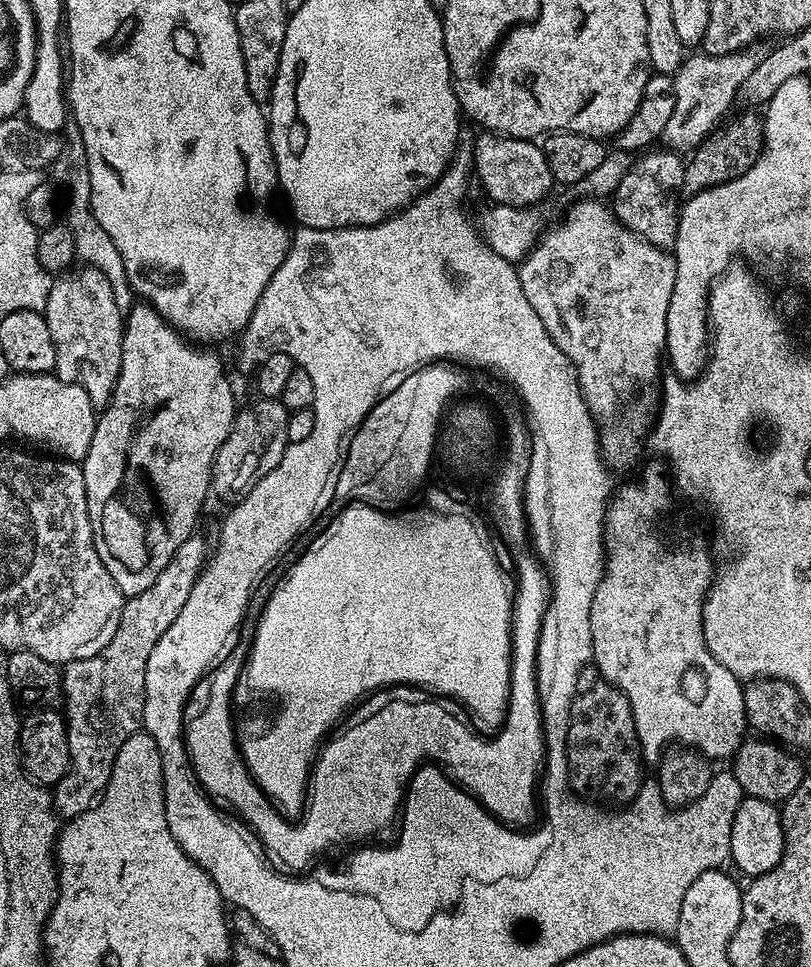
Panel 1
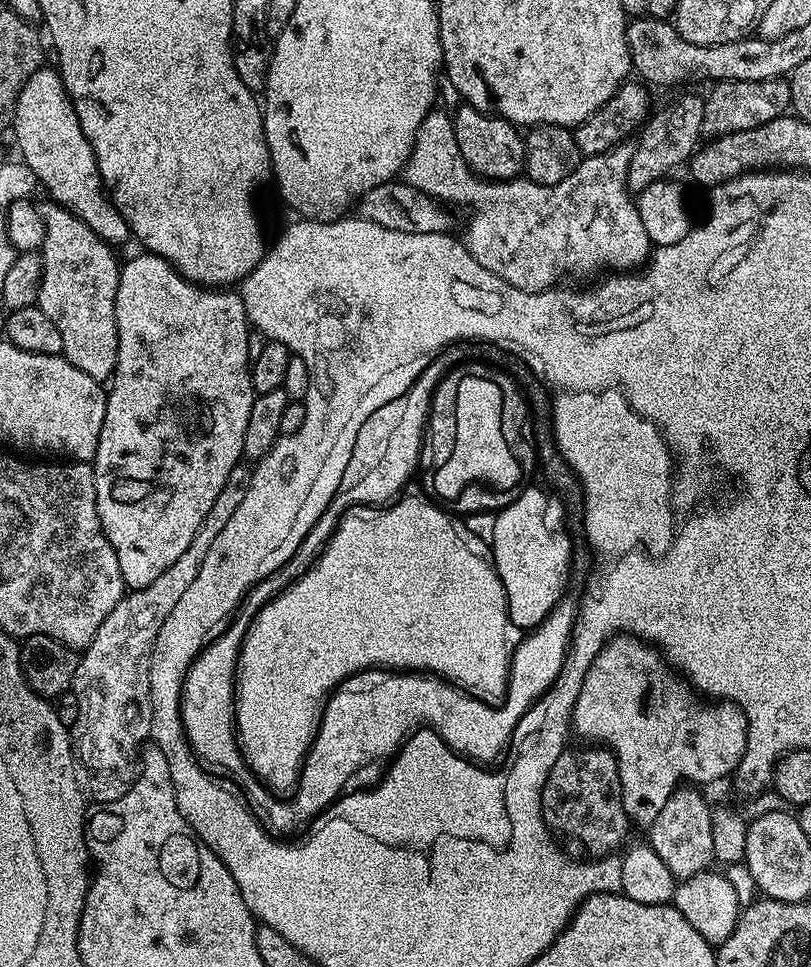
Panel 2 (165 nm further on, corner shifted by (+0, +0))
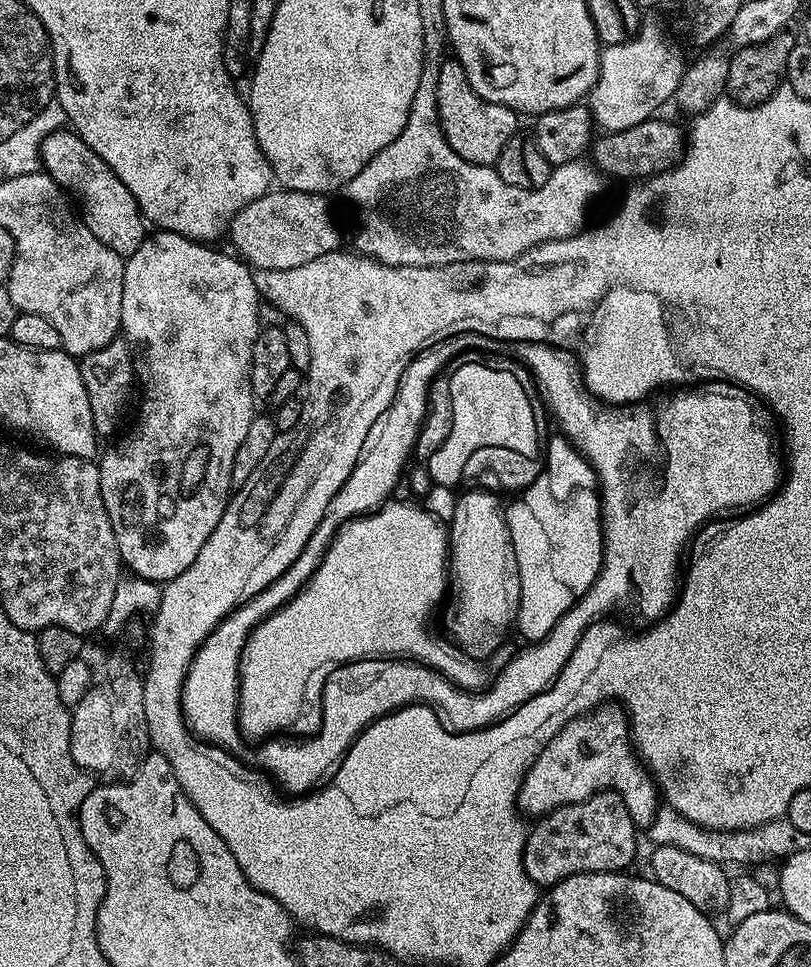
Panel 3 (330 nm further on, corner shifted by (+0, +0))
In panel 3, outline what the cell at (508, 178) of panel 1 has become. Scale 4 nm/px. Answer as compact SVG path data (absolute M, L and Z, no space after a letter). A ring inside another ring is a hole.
M455 58L443 61L438 70L438 118L446 142L466 162L495 165L502 146L517 135L517 113L511 108L490 102L472 90L466 74Z

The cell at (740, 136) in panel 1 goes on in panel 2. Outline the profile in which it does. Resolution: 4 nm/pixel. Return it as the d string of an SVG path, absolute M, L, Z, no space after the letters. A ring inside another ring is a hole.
M787 79L763 80L718 80L711 85L708 96L703 97L704 136L715 138L742 130L754 130L774 118L785 115L792 102L792 86Z

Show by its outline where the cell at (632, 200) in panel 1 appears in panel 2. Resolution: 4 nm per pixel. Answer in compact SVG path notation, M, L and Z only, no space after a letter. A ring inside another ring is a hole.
M698 95L680 96L677 100L669 102L665 108L657 107L649 115L644 127L635 141L636 150L634 158L630 160L628 171L628 190L638 194L650 186L650 182L658 182L671 177L672 172L680 163L691 161L704 136L702 118L704 117L704 101ZM640 139L640 140L639 140Z

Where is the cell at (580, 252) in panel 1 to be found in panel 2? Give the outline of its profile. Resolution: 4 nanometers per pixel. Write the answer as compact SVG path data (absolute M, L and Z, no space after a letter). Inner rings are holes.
M433 110L426 114L422 126L418 126L416 145L412 148L402 176L407 183L438 201L453 200L456 204L476 208L468 220L462 243L476 259L478 266L490 270L518 290L541 292L557 287L567 272L572 276L592 276L595 272L603 273L605 270L624 274L648 263L654 245L646 234L646 226L642 226L642 218L638 218L633 193L628 190L628 171L635 150L635 143L625 142L615 144L602 154L583 157L574 174L570 174L570 178L562 178L562 182L554 186L536 184L527 178L485 180L472 171L466 158L462 158L452 116L443 110Z

